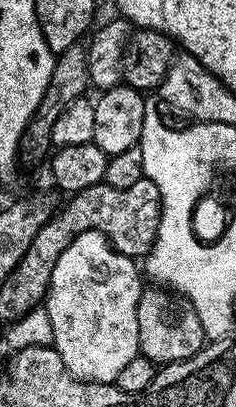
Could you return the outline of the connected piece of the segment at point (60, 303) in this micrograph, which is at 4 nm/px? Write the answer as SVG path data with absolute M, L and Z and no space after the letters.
M91 229L76 235L72 243L64 247L60 259L56 259L44 308L48 319L52 319L52 348L60 355L64 367L68 367L73 377L108 385L117 382L120 371L124 371L124 367L128 367L128 363L132 363L132 359L139 356L136 307L140 303L144 277L139 266L137 269L134 265L137 265L135 258L125 257L111 247L105 235Z

